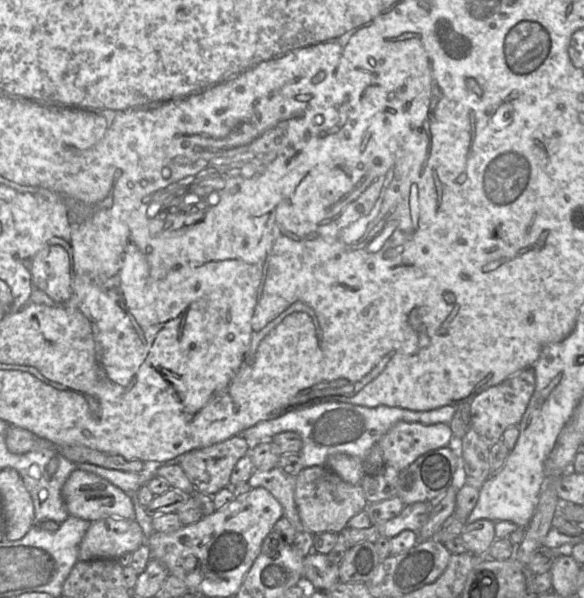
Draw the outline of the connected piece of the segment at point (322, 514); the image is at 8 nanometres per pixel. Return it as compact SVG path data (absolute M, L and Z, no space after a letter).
M305 467L296 476L295 504L305 528L312 534L331 532L339 534L347 527L348 521L364 511L368 502L359 485L351 485L326 467Z

